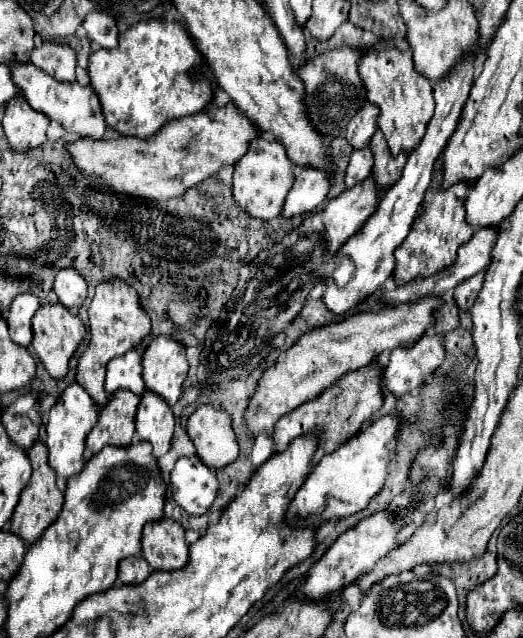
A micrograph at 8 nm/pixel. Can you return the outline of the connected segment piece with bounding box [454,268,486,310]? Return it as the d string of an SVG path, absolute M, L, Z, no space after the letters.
M486 268L480 270L476 276L470 276L470 278L466 278L464 282L460 282L456 286L454 298L458 302L458 308L462 308L462 310L470 310L472 308L472 304L478 298L478 292L480 292L480 288L484 284L484 276L486 276Z

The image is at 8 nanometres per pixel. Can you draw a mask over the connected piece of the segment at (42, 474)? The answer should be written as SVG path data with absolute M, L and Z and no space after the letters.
M36 440L27 454L30 464L32 464L32 478L26 484L26 488L22 490L20 502L14 508L10 532L16 532L22 540L32 544L44 532L44 528L48 528L48 524L52 524L52 520L56 520L56 516L58 516L58 512L64 504L64 494L60 492L60 488L56 484L56 472L48 466L48 448L46 448L46 444Z

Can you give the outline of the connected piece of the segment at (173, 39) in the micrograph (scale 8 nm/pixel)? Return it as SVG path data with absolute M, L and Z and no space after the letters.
M92 12L86 16L82 26L88 38L102 46L92 52L88 60L90 86L100 98L106 124L120 134L148 140L168 120L192 116L210 102L212 84L204 78L202 70L196 80L188 76L188 68L202 64L204 58L196 48L192 50L192 38L178 22L150 20L136 24L118 36L114 16Z

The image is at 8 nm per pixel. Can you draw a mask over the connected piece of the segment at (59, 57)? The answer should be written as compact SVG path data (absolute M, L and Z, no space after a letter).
M44 42L40 48L34 48L30 52L30 62L36 64L36 68L44 70L46 74L50 74L56 80L74 82L76 54L66 44Z

